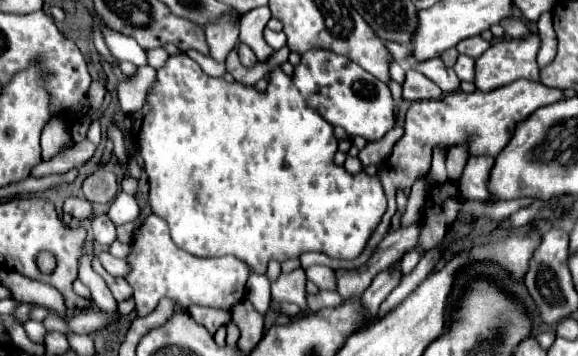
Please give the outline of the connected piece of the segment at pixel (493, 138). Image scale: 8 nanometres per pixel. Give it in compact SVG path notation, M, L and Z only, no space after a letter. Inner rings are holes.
M514 80L512 84L494 88L490 92L480 92L480 90L472 92L472 94L456 92L456 94L450 94L450 96L440 98L440 100L414 102L406 112L404 136L394 144L390 156L384 160L384 164L378 170L378 178L380 178L384 194L388 198L388 210L382 216L382 222L376 228L376 234L372 234L372 242L368 242L368 246L364 248L364 254L360 254L360 258L356 258L356 260L332 260L320 252L302 254L300 256L302 270L306 270L312 264L322 264L322 266L328 266L332 270L340 270L340 268L354 270L354 268L364 266L364 262L370 260L370 256L374 254L374 250L378 248L378 244L384 240L384 236L390 230L390 220L394 216L396 192L408 190L418 178L424 178L428 174L434 148L444 148L448 152L452 146L466 146L468 156L494 158L508 144L508 138L512 136L512 126L516 126L516 122L524 120L526 114L532 114L532 110L536 110L540 106L548 106L548 104L558 102L558 100L562 100L560 88L548 88L542 82Z

